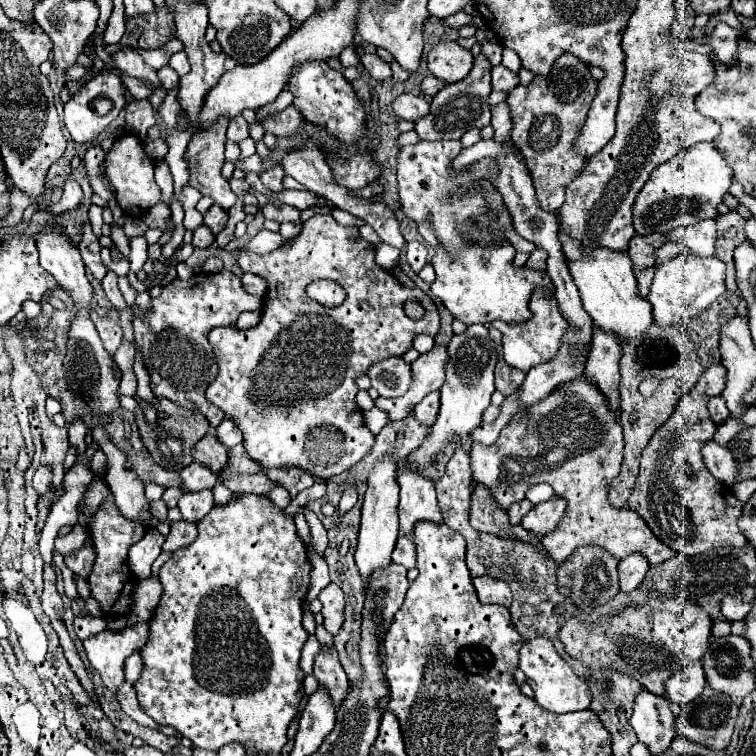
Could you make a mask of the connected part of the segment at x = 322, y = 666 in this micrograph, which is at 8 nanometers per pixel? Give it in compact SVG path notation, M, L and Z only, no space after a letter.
M322 648L320 654L314 658L314 676L318 682L328 690L334 700L334 706L340 704L344 694L348 692L348 676L338 660L336 648Z

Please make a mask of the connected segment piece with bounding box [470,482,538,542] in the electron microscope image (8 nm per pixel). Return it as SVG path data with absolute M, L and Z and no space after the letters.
M472 482L472 494L470 494L470 524L478 532L490 532L504 538L518 538L524 542L538 540L532 536L524 526L512 526L508 522L506 510L494 500L492 492L486 486Z

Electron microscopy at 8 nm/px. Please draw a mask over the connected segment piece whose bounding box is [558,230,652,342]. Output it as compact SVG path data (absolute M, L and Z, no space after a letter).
M562 230L558 232L558 238L566 256L570 258L570 274L580 290L584 310L592 316L594 324L604 330L612 330L620 336L622 342L634 338L636 334L642 334L652 322L652 306L646 298L638 294L638 282L632 272L630 256L598 248L590 252L588 258L584 258L582 246L576 240L568 238Z

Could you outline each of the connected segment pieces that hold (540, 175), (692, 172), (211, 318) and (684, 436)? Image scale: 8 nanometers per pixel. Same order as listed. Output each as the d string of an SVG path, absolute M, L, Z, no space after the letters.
M562 54L556 60L556 66L550 72L550 76L536 76L528 86L516 86L516 90L510 90L508 104L510 104L512 120L514 120L512 142L520 148L520 152L528 164L528 170L532 174L532 182L534 182L534 190L536 190L536 200L542 210L556 212L562 206L564 186L568 182L572 182L572 178L582 170L582 164L586 162L586 158L580 158L578 154L574 154L572 140L576 138L576 134L580 132L580 128L586 122L586 114L596 96L596 88L598 88L598 80L592 78L590 66L572 54Z
M710 142L696 144L654 168L632 204L632 226L638 236L648 236L652 232L668 234L674 228L714 218L718 214L716 208L722 204L722 196L730 188L730 182L732 170L724 162L720 150L716 150Z
M222 270L216 274L201 272L188 280L176 278L158 297L152 298L152 304L152 312L142 314L140 336L136 336L136 344L142 346L150 370L152 392L184 408L200 410L210 426L216 428L226 414L206 400L206 388L218 376L218 364L208 334L216 326L236 324L238 316L246 310L260 310L262 298L248 294L238 276Z
M720 362L708 366L702 372L698 382L680 398L672 416L654 432L654 436L642 450L640 474L636 478L632 494L628 498L628 508L634 510L636 514L640 514L644 518L644 522L650 526L650 530L664 544L668 544L672 550L676 550L680 554L698 554L698 552L718 548L718 546L744 546L744 542L746 542L746 536L738 528L742 502L738 502L730 492L724 492L724 488L728 488L728 486L724 486L722 482L716 482L716 478L712 478L712 474L704 466L704 460L700 454L704 442L712 440L714 430L716 430L716 424L710 420L706 402L708 402L708 398L722 394L724 386L726 386L726 368Z

